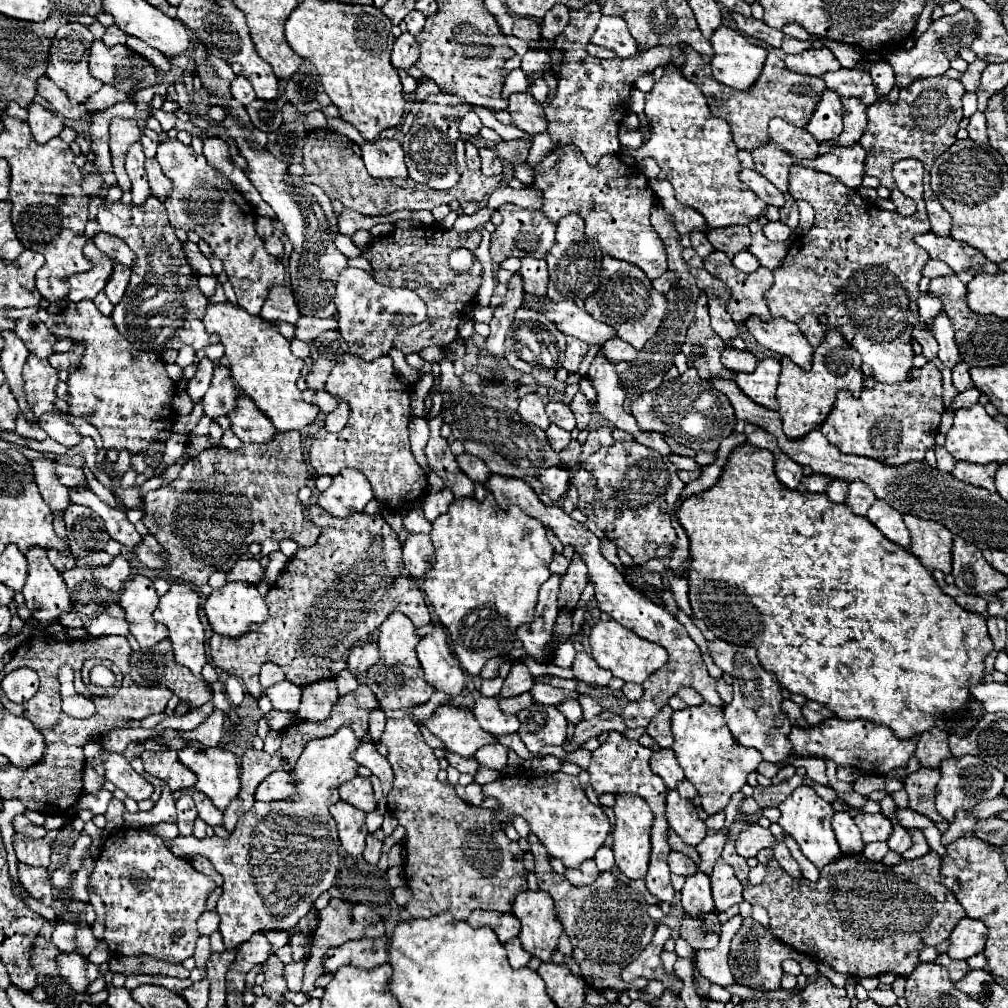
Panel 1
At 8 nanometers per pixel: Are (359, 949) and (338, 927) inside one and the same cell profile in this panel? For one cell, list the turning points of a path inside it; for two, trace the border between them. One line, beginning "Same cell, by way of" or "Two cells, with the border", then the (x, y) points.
Two cells, with the border (322, 973), (323, 958), (325, 957), (325, 954), (327, 953), (327, 950), (330, 947), (340, 946), (345, 942), (361, 938), (387, 939)

